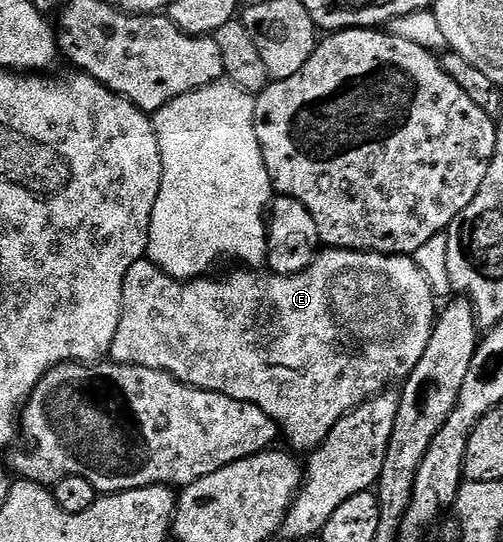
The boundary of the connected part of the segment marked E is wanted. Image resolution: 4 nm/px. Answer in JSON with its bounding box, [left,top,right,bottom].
[109,249,437,453]

